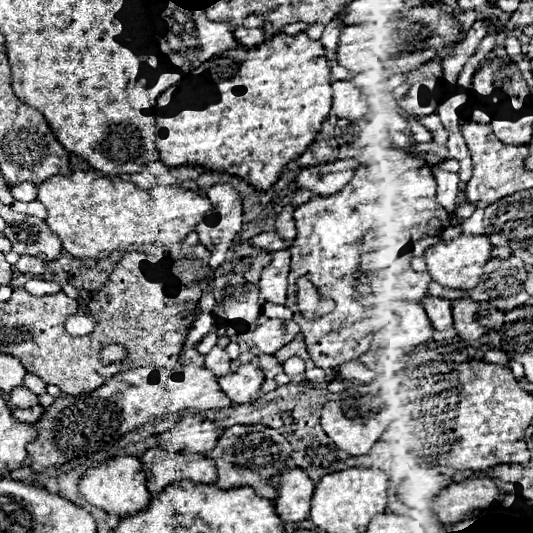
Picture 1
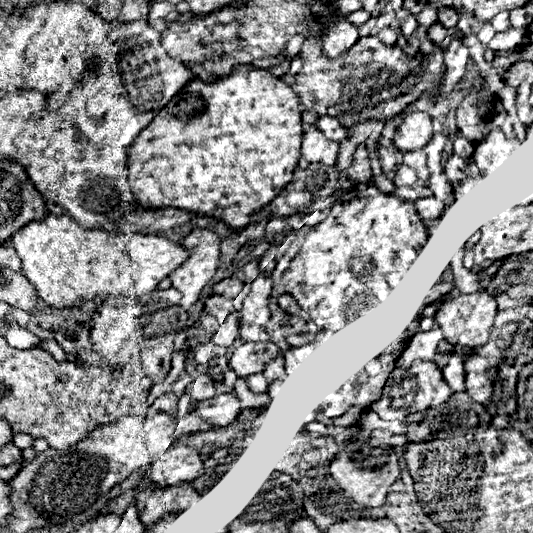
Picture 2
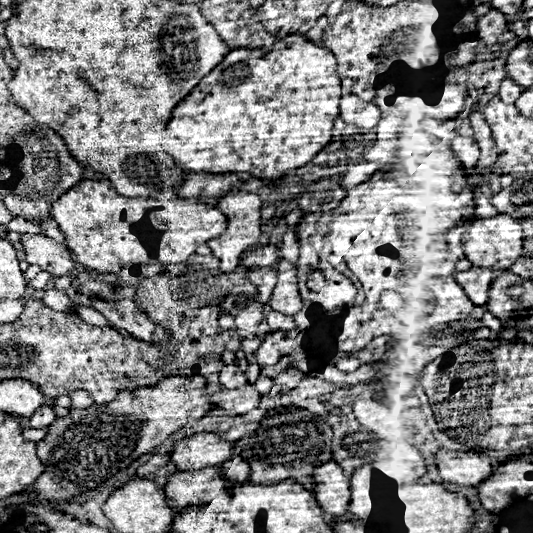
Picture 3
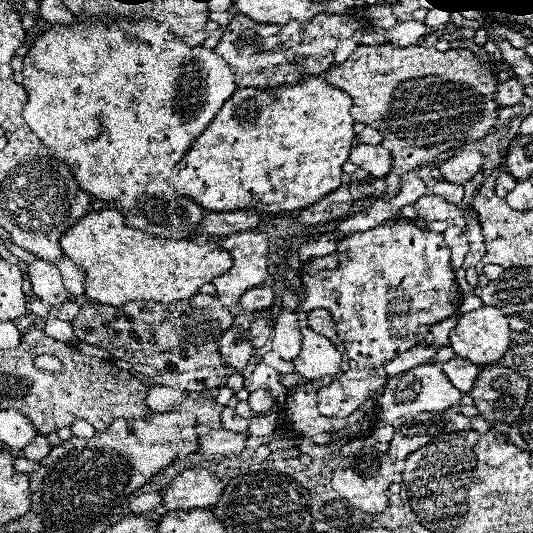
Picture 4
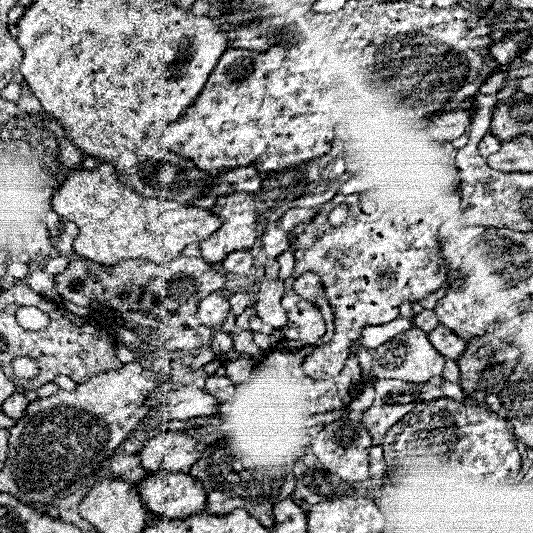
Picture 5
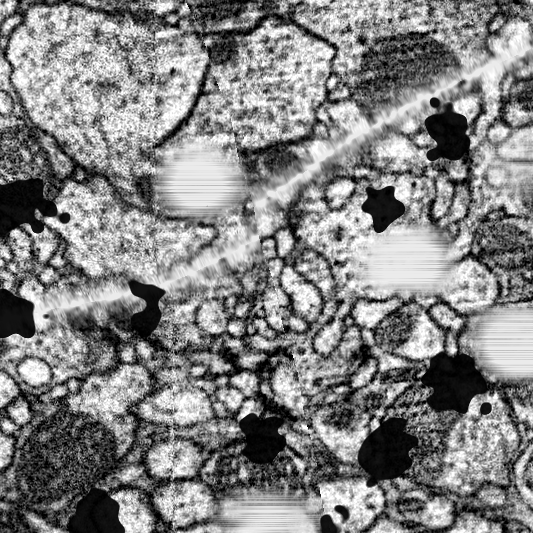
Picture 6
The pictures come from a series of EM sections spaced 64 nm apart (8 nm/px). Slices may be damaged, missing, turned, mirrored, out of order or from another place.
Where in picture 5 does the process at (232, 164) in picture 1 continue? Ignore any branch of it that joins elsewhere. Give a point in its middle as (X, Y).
(271, 110)

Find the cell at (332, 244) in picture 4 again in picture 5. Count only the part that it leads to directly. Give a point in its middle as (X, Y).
(292, 219)

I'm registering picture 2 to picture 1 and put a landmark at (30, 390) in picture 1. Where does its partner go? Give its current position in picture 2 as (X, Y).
(13, 445)

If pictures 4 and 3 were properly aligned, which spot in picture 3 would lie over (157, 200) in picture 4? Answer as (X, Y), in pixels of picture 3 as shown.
(148, 165)

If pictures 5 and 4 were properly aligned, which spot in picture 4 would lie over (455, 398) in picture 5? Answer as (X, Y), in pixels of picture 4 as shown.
(472, 428)

